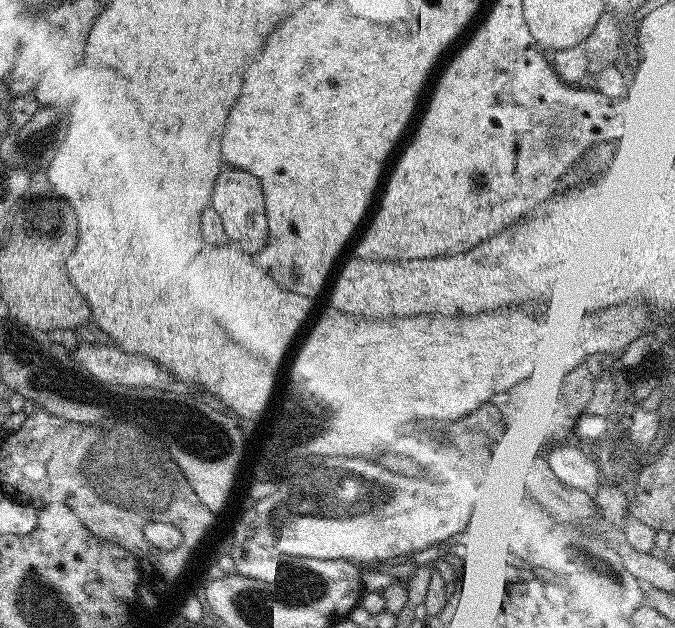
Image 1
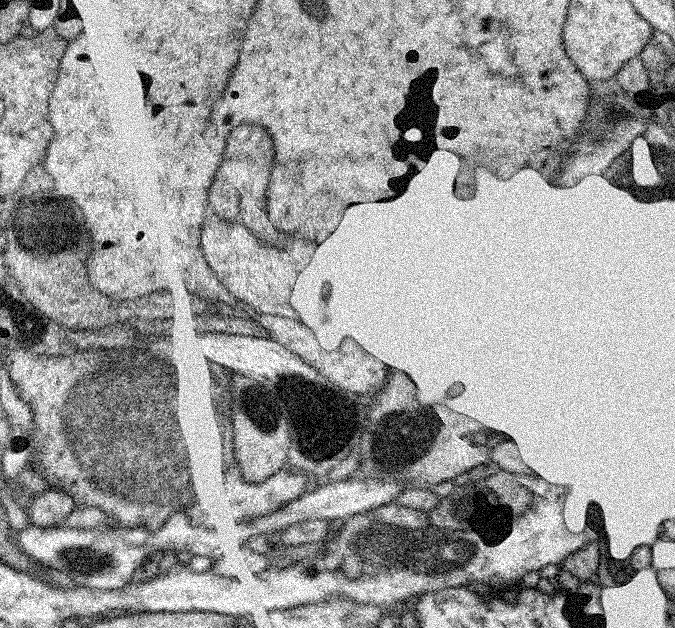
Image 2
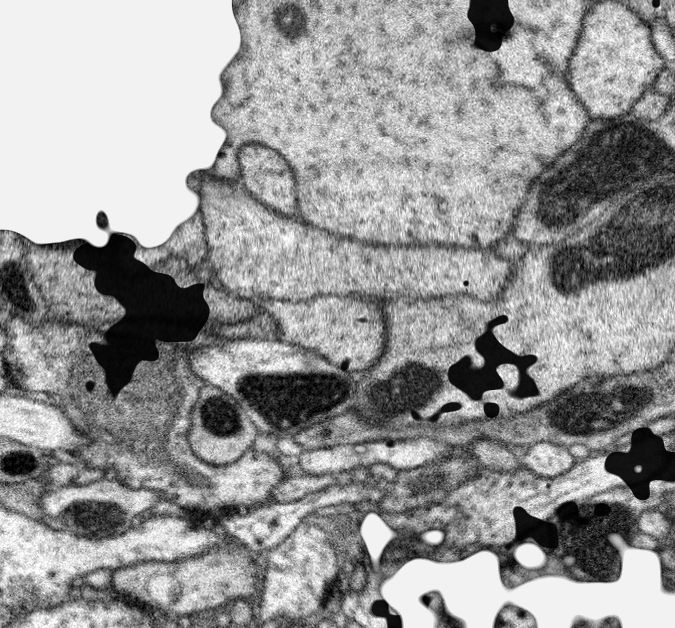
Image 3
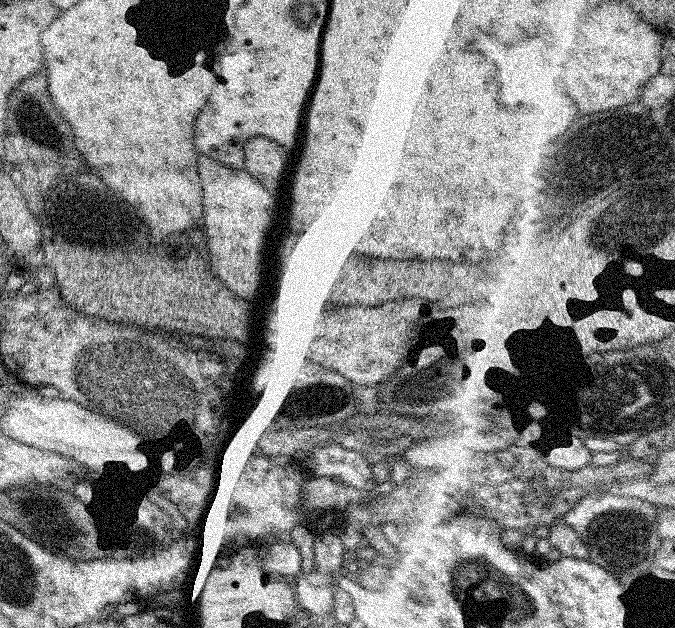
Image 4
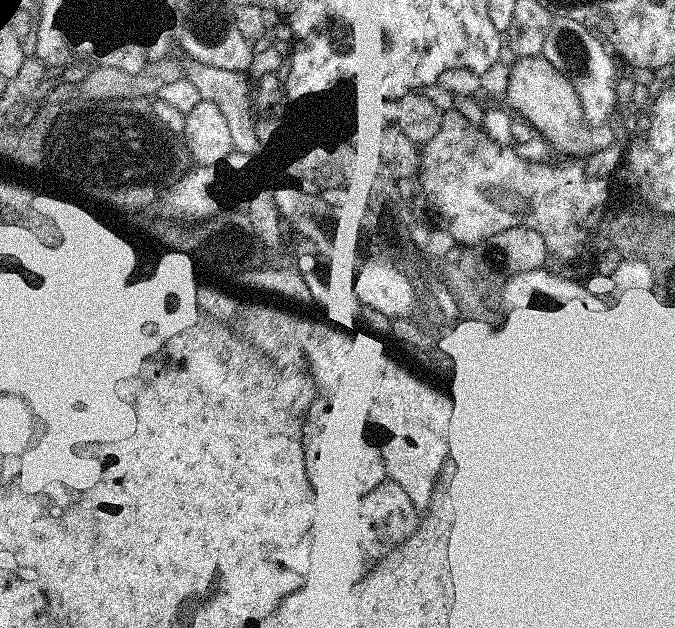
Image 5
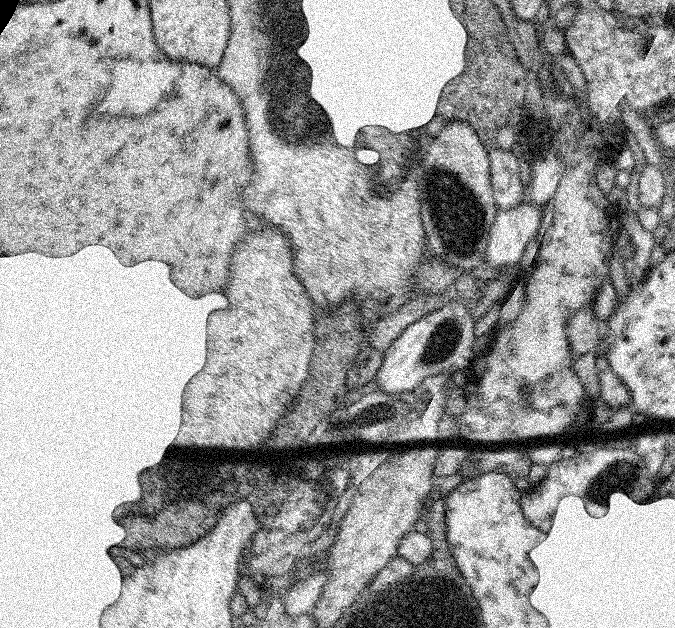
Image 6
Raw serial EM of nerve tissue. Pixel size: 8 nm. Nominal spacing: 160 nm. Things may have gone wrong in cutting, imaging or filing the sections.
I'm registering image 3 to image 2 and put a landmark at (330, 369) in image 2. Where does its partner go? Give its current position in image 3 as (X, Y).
(298, 355)

